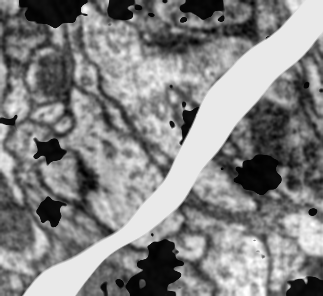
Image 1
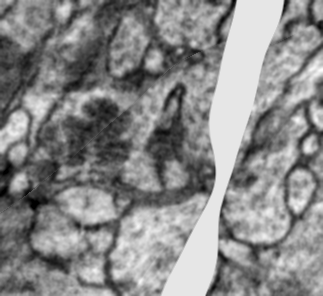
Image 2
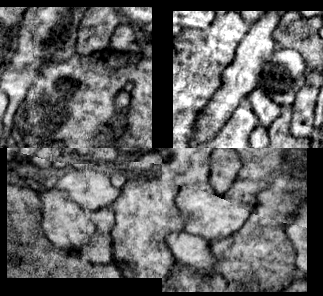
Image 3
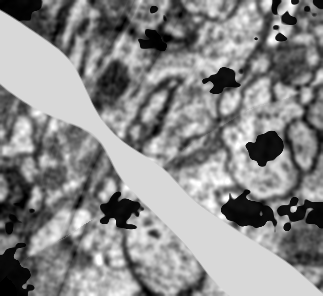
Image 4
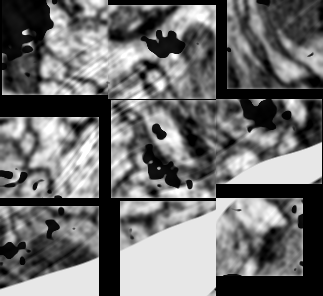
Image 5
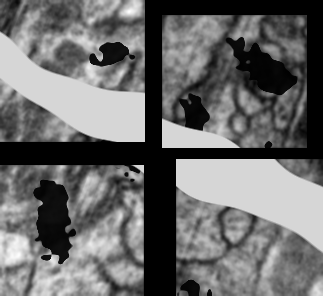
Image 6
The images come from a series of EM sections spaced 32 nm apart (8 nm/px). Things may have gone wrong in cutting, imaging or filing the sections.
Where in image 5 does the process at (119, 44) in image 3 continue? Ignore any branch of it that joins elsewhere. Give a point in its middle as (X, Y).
(134, 24)

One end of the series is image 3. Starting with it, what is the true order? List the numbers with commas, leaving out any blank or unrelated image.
3, 2, 6, 4, 5, 1

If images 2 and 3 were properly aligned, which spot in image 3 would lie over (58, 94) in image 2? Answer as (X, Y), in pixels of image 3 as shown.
(34, 71)

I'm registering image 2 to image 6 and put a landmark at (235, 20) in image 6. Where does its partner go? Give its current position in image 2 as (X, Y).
(319, 50)

